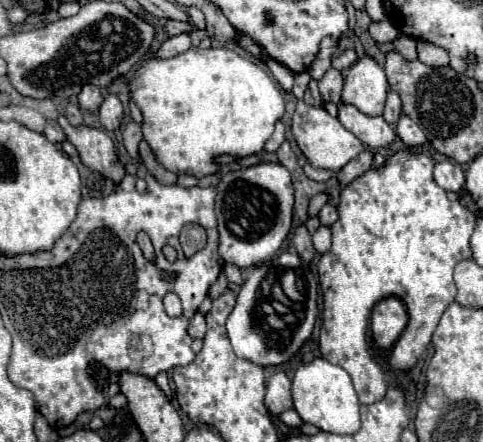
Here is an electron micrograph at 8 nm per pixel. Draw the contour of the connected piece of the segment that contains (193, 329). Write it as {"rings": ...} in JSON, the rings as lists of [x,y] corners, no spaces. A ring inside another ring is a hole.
{"rings":[[[197,313],[197,315],[191,319],[191,323],[189,323],[189,335],[191,335],[193,339],[203,339],[203,337],[205,337],[205,331],[207,331],[207,327],[205,327],[205,317],[203,317],[201,313]]]}

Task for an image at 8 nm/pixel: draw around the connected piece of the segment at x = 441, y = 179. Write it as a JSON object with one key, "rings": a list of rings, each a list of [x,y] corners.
{"rings":[[[443,161],[435,165],[435,183],[447,192],[460,192],[465,187],[465,173],[461,165]]]}

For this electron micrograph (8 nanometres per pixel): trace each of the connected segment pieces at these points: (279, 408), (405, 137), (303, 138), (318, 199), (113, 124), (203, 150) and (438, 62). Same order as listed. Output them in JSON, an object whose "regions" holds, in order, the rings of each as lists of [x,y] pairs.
{"regions":[[[[275,373],[267,385],[267,395],[265,395],[265,407],[269,409],[271,415],[281,415],[287,409],[293,409],[293,399],[291,399],[291,381],[287,379],[285,373]]],[[[401,115],[399,121],[395,123],[395,131],[397,135],[401,137],[401,141],[407,145],[407,147],[419,147],[419,145],[425,145],[427,139],[425,139],[425,133],[419,129],[419,125],[409,119],[407,115]]],[[[303,101],[297,103],[295,115],[293,115],[293,137],[313,167],[329,169],[329,171],[339,171],[351,159],[355,159],[361,151],[365,151],[365,145],[351,131],[347,131],[339,123],[339,119],[331,117],[325,109],[305,105]]],[[[321,193],[314,196],[308,207],[308,216],[314,217],[317,216],[319,210],[329,201],[329,196],[327,194]]],[[[105,95],[105,101],[99,109],[99,121],[107,131],[115,131],[123,123],[123,105],[117,95]]],[[[232,43],[209,49],[191,47],[171,59],[147,59],[131,79],[131,95],[143,113],[141,129],[157,161],[171,173],[187,173],[197,179],[217,171],[215,157],[219,155],[247,157],[261,153],[275,123],[285,113],[285,103],[275,81],[248,52]]],[[[417,41],[417,53],[419,53],[419,61],[431,67],[445,67],[449,65],[449,55],[447,51],[443,51],[441,47],[435,47],[433,43],[427,41]]]]}

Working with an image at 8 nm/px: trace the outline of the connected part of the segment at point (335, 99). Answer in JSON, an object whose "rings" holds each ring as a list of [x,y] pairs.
{"rings":[[[329,69],[323,79],[319,81],[319,91],[321,91],[321,97],[323,101],[331,101],[335,105],[341,103],[341,89],[343,89],[343,77],[337,69]]]}

